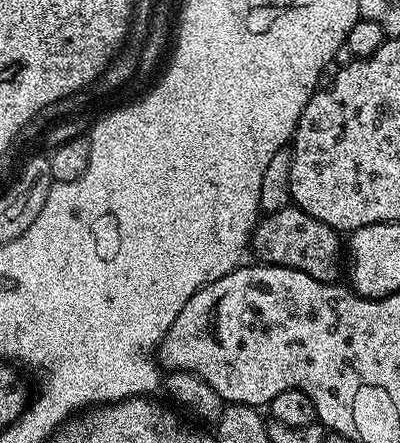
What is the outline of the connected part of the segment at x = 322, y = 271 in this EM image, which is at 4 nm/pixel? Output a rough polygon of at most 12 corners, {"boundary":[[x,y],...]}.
{"boundary":[[288,205],[252,229],[266,264],[333,283],[341,235]]}

